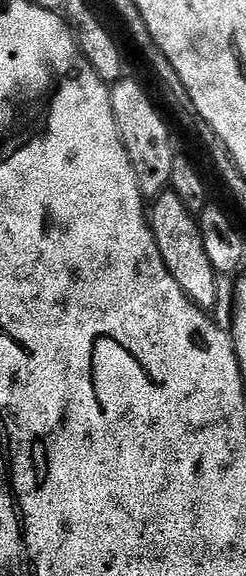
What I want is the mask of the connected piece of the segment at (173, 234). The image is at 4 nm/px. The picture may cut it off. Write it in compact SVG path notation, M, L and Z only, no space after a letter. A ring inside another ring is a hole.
M172 189L154 196L152 203L155 204L152 207L150 204L149 207L149 226L157 249L169 273L173 275L173 281L177 281L177 285L195 306L211 309L219 299L219 287L215 284L217 274L213 265L210 264L196 216L185 209L181 198Z

